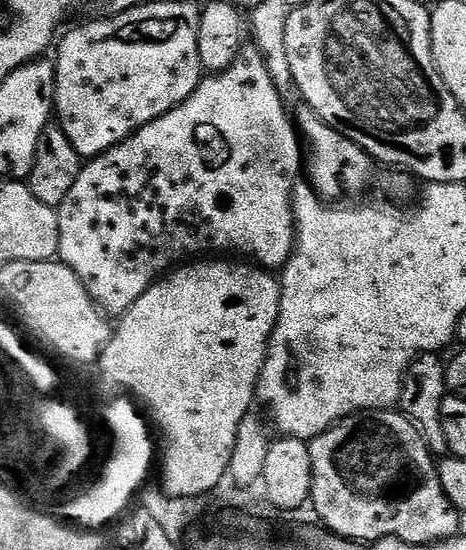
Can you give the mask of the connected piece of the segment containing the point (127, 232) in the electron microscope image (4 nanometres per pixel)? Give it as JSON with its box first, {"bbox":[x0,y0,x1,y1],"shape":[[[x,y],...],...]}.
{"bbox":[56,46,304,314],"shape":[[[246,46],[246,47],[243,47],[243,50],[242,50],[242,53],[240,53],[240,54],[239,54],[239,56],[238,56],[238,57],[237,57],[237,58],[236,58],[236,62],[232,62],[232,66],[228,66],[228,67],[227,67],[227,68],[226,68],[226,69],[224,69],[224,71],[222,71],[222,72],[216,72],[216,73],[213,73],[213,74],[210,74],[210,75],[207,75],[207,76],[206,76],[206,77],[205,77],[205,79],[203,79],[203,80],[202,80],[202,81],[201,81],[201,83],[199,83],[199,86],[198,86],[198,89],[197,89],[197,90],[195,90],[195,92],[193,92],[193,94],[192,94],[192,95],[191,95],[191,96],[190,96],[190,97],[188,97],[188,99],[186,99],[186,100],[185,100],[185,102],[184,102],[184,103],[183,103],[183,104],[181,104],[181,105],[180,105],[180,106],[176,106],[176,107],[175,107],[175,108],[174,108],[174,109],[173,109],[173,110],[171,110],[171,112],[169,112],[169,113],[168,113],[168,114],[164,114],[164,115],[163,115],[163,116],[161,116],[161,117],[160,117],[160,118],[156,118],[156,119],[155,119],[155,120],[153,120],[153,121],[152,121],[152,122],[148,122],[148,126],[144,126],[144,127],[143,127],[143,128],[141,128],[141,130],[140,130],[140,131],[139,131],[139,132],[136,132],[136,133],[134,133],[134,135],[132,135],[132,136],[130,136],[130,137],[128,137],[128,138],[127,138],[127,139],[126,139],[126,140],[125,140],[125,141],[124,141],[124,142],[120,142],[120,143],[119,143],[119,144],[118,144],[118,145],[116,145],[116,147],[115,147],[115,148],[109,148],[109,149],[108,149],[108,150],[107,150],[107,151],[106,151],[106,152],[101,152],[101,154],[99,154],[99,155],[98,155],[98,156],[96,156],[96,157],[93,157],[93,158],[90,158],[90,159],[87,159],[87,160],[86,160],[86,161],[85,161],[85,163],[83,163],[83,165],[82,165],[82,173],[81,173],[81,174],[80,174],[80,175],[79,175],[79,176],[78,176],[78,177],[77,177],[77,178],[76,178],[76,186],[72,186],[72,191],[71,191],[71,192],[70,192],[70,193],[68,193],[68,198],[64,198],[64,202],[63,202],[63,203],[62,203],[62,205],[61,205],[61,206],[60,206],[60,207],[58,207],[58,209],[56,209],[56,211],[57,211],[57,213],[58,213],[58,256],[59,256],[59,257],[60,257],[60,260],[61,260],[61,263],[63,263],[63,264],[66,264],[66,265],[67,265],[67,266],[69,266],[69,267],[70,267],[70,268],[71,268],[71,269],[72,269],[72,270],[73,270],[73,272],[74,272],[74,273],[75,273],[75,274],[76,274],[76,275],[78,275],[78,277],[79,277],[79,278],[80,278],[80,279],[81,279],[81,280],[82,280],[82,284],[83,284],[83,285],[84,285],[84,286],[85,286],[85,288],[87,288],[87,290],[89,290],[89,292],[90,292],[90,296],[91,296],[91,298],[92,298],[92,299],[93,299],[93,300],[94,300],[94,302],[95,302],[95,304],[97,304],[97,305],[98,305],[98,307],[99,307],[99,308],[101,308],[101,309],[102,309],[102,311],[103,311],[103,313],[106,313],[106,314],[111,314],[111,313],[110,313],[110,312],[118,312],[118,313],[117,313],[117,314],[124,314],[124,313],[126,313],[126,311],[128,311],[128,309],[129,309],[129,308],[131,308],[131,306],[132,306],[132,305],[134,305],[134,303],[135,303],[135,302],[136,302],[136,301],[138,301],[138,300],[139,300],[139,299],[140,299],[140,297],[141,297],[141,296],[142,296],[142,295],[144,295],[144,293],[145,293],[145,292],[146,292],[146,291],[148,291],[148,289],[150,289],[150,288],[151,288],[151,287],[152,287],[152,286],[153,286],[153,285],[154,285],[154,283],[155,283],[155,282],[157,282],[157,281],[159,281],[159,280],[161,280],[161,279],[163,279],[163,277],[165,277],[165,276],[166,276],[166,275],[167,275],[167,273],[169,273],[169,272],[170,272],[170,271],[171,271],[171,269],[173,269],[173,268],[174,268],[174,267],[175,267],[175,265],[177,265],[177,264],[178,264],[178,263],[179,263],[179,262],[182,262],[182,261],[185,261],[185,260],[186,260],[186,259],[187,259],[187,258],[190,258],[190,257],[186,257],[186,258],[185,258],[185,256],[190,256],[190,255],[192,255],[192,254],[193,254],[193,252],[206,252],[206,253],[202,253],[202,254],[234,254],[234,253],[230,253],[230,252],[246,252],[246,256],[245,256],[245,259],[246,259],[246,260],[247,260],[247,261],[250,261],[250,262],[253,262],[253,263],[254,263],[254,264],[255,264],[255,265],[258,265],[258,266],[261,266],[261,267],[263,267],[263,268],[265,268],[265,269],[267,269],[267,270],[281,270],[281,269],[283,269],[283,268],[285,268],[285,266],[286,266],[286,263],[287,263],[287,262],[288,262],[288,261],[289,261],[289,260],[290,260],[290,255],[292,255],[292,253],[294,253],[294,238],[295,238],[295,235],[296,235],[296,233],[295,233],[295,230],[294,230],[294,190],[295,190],[295,187],[296,187],[296,181],[297,181],[297,180],[298,180],[298,179],[299,179],[299,177],[298,177],[298,178],[297,178],[297,176],[298,176],[298,172],[299,172],[299,176],[300,176],[300,171],[301,171],[301,170],[302,170],[302,169],[303,169],[303,166],[304,166],[304,164],[303,164],[303,162],[304,162],[304,148],[303,148],[303,145],[302,145],[302,144],[301,144],[301,143],[300,143],[300,134],[299,134],[299,132],[298,132],[298,130],[297,130],[297,129],[296,129],[296,124],[295,124],[295,121],[294,121],[294,120],[293,120],[293,119],[292,119],[292,116],[291,116],[291,113],[290,113],[290,116],[289,116],[289,114],[288,114],[288,113],[286,113],[286,108],[285,108],[285,106],[284,106],[284,105],[282,105],[282,96],[283,96],[283,93],[282,93],[282,92],[281,92],[281,91],[280,91],[280,89],[278,89],[278,87],[276,87],[276,85],[275,85],[275,84],[274,84],[274,79],[273,79],[273,78],[271,78],[271,77],[270,77],[270,71],[269,71],[269,70],[268,70],[268,66],[267,66],[267,65],[266,65],[266,59],[265,59],[265,58],[264,58],[264,57],[263,57],[263,56],[262,56],[262,55],[261,55],[261,54],[259,54],[259,53],[258,53],[258,50],[257,50],[257,48],[255,48],[255,47],[253,47],[253,46]]]}

